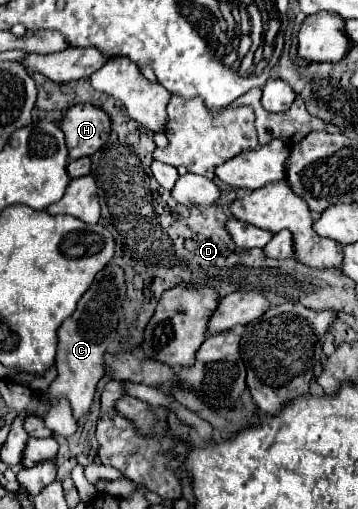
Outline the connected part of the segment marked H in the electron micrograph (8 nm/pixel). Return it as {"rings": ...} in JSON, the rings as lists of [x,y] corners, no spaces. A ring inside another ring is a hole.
{"rings":[[[75,104],[65,110],[59,128],[65,134],[69,160],[77,160],[95,154],[107,142],[111,120],[103,110],[91,104]]]}

